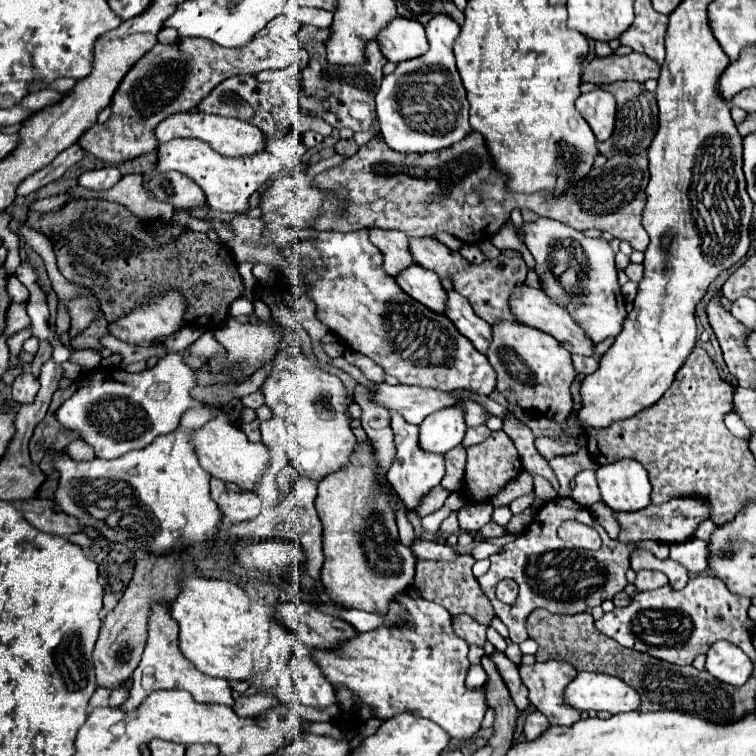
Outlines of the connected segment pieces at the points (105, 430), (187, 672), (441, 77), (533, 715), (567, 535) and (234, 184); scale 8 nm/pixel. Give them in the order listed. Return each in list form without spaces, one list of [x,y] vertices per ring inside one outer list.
[[[213,333],[201,335],[187,351],[169,353],[159,359],[153,369],[141,373],[127,373],[119,369],[101,367],[89,373],[91,381],[83,385],[71,399],[67,399],[57,411],[57,419],[83,435],[83,441],[95,449],[95,455],[101,459],[115,459],[131,449],[147,447],[155,437],[175,431],[179,427],[181,415],[189,407],[197,407],[189,391],[195,387],[195,371],[183,363],[185,353],[195,353],[209,359],[215,353],[221,353],[221,345],[215,341]]]
[[[159,601],[151,605],[147,631],[149,631],[149,637],[147,637],[147,645],[145,645],[145,651],[143,651],[143,659],[133,673],[135,685],[131,689],[131,697],[123,705],[119,705],[121,711],[135,711],[145,697],[149,697],[153,691],[159,691],[159,689],[185,689],[193,695],[193,699],[197,703],[223,703],[223,705],[229,705],[229,707],[233,705],[233,695],[231,695],[229,683],[225,679],[215,679],[215,677],[203,675],[179,651],[179,647],[177,647],[179,625],[171,617],[169,605],[159,603]]]
[[[433,15],[425,25],[425,31],[429,51],[421,57],[399,63],[391,75],[383,77],[381,89],[375,97],[381,135],[385,143],[399,153],[439,151],[451,147],[473,131],[469,125],[467,93],[453,57],[453,41],[459,35],[459,25],[449,15]]]
[[[531,711],[527,713],[527,719],[525,719],[525,737],[529,741],[537,739],[539,735],[543,735],[547,729],[549,729],[549,719],[545,719],[545,715],[541,715],[539,711]]]
[[[565,521],[559,527],[559,537],[571,541],[577,548],[596,551],[601,547],[601,537],[593,527],[587,527],[579,521]]]
[[[173,139],[159,145],[159,163],[149,173],[161,173],[171,169],[185,173],[189,179],[195,179],[195,183],[205,191],[209,207],[221,213],[247,213],[249,197],[257,189],[261,189],[275,173],[281,171],[281,167],[273,165],[273,157],[267,151],[263,151],[261,155],[253,155],[253,159],[229,159],[197,139]]]

